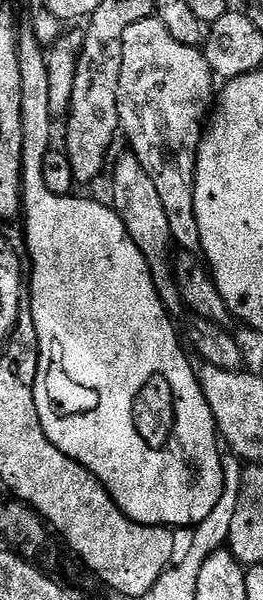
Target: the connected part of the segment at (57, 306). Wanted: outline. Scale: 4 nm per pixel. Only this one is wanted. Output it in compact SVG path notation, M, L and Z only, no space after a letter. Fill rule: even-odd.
M33 32L20 33L19 66L23 73L23 158L21 159L21 175L23 177L23 221L25 220L25 236L29 239L29 252L33 255L33 320L31 327L37 332L37 387L34 388L35 406L39 410L39 422L47 434L47 438L63 454L67 454L75 462L79 462L109 492L112 500L121 507L124 516L130 516L136 524L160 524L170 530L193 528L202 524L215 510L215 502L225 493L225 465L223 452L217 449L219 433L217 423L211 414L211 406L207 406L207 398L201 389L198 373L193 372L177 332L173 329L170 309L165 307L159 298L157 287L153 281L151 270L135 242L127 234L125 223L117 217L116 212L108 203L100 204L97 200L80 200L77 194L72 196L56 196L47 190L47 182L43 182L43 158L51 151L49 139L53 136L55 117L49 109L51 86L47 78L49 61L47 52L41 49L37 36Z

